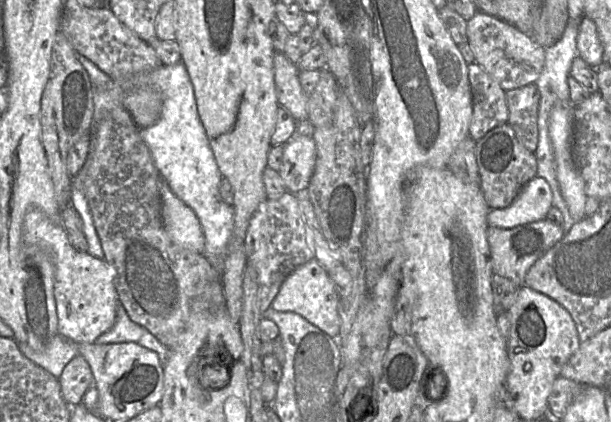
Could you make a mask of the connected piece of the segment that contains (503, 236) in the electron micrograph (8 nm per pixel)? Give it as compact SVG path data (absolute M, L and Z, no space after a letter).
M540 220L512 229L488 227L487 241L490 248L493 274L508 278L517 286L523 286L525 276L532 265L563 236L562 226L547 220Z

